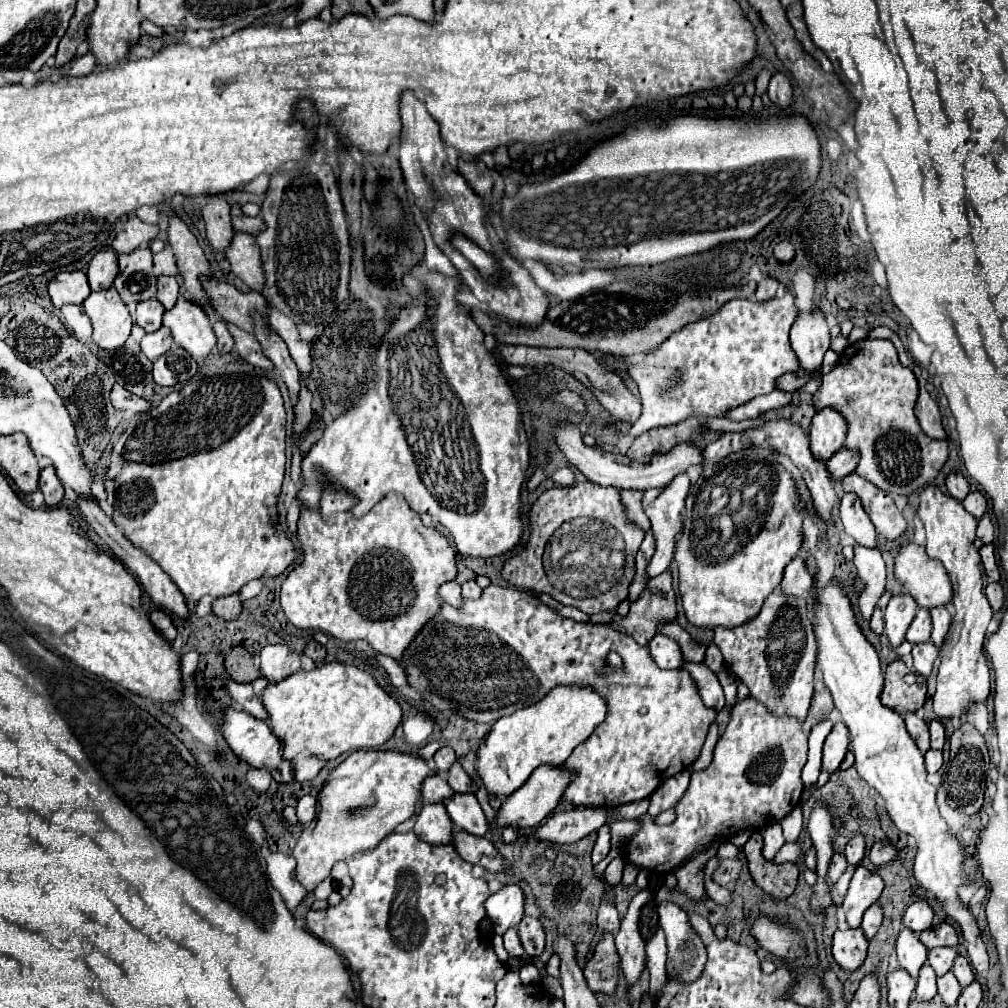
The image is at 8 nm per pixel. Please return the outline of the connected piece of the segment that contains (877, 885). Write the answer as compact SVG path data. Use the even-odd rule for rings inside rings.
M864 865L856 867L854 877L850 881L850 887L848 887L848 893L840 905L846 913L846 921L850 927L860 927L864 911L872 903L878 901L882 889L884 889L884 883L876 873L872 873Z

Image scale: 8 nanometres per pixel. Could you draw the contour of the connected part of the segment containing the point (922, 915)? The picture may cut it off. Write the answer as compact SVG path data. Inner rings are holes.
M916 901L906 909L902 917L902 925L914 933L922 933L932 925L932 917L934 917L934 911L930 909L930 905L926 901Z

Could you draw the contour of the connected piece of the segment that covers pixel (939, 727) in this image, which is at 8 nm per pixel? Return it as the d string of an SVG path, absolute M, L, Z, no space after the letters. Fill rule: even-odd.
M938 719L930 721L930 735L932 735L932 749L940 749L942 751L946 733L944 733L944 725Z

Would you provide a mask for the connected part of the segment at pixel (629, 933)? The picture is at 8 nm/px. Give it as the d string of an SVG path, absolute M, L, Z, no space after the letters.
M644 889L642 893L638 893L632 903L630 903L630 909L628 909L628 915L622 919L620 923L620 931L616 933L616 949L618 949L618 955L620 955L620 967L622 967L622 973L624 973L624 979L628 983L628 987L632 987L644 967L646 967L646 953L644 953L644 941L638 933L638 915L640 915L640 909L642 905L650 899L650 891Z

